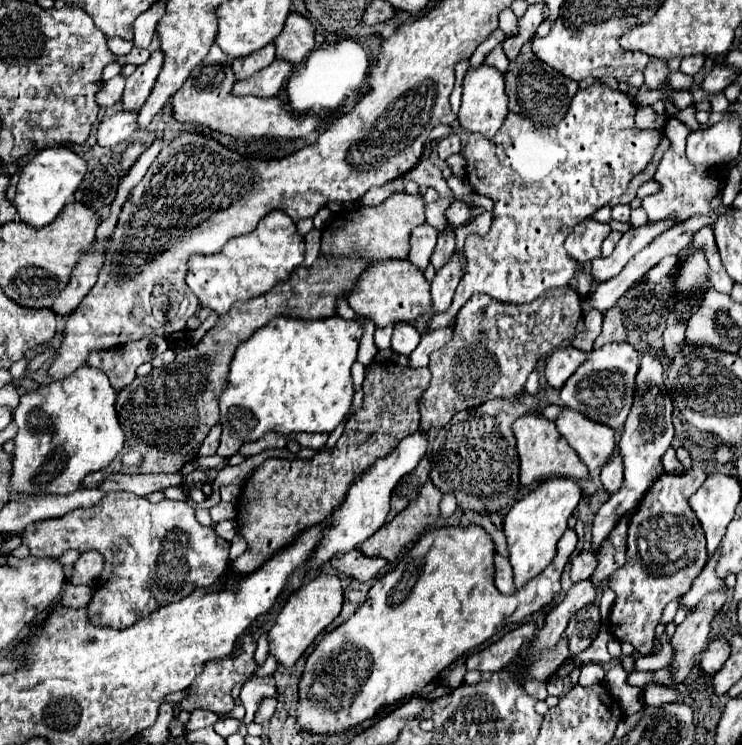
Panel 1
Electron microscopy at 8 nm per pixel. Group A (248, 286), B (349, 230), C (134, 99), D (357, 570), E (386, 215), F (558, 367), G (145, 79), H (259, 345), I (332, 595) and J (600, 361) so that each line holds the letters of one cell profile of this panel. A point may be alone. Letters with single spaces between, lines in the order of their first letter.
A
B E
C G
D
F
H
I
J

